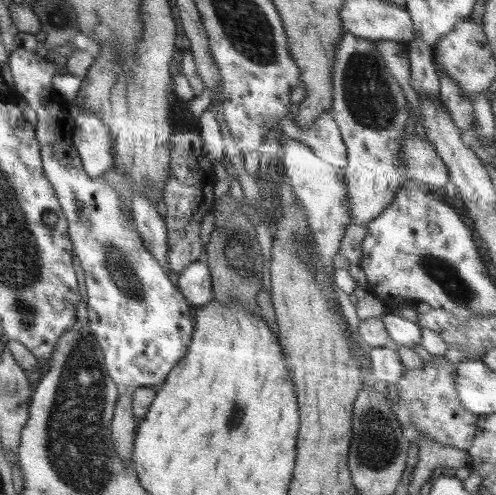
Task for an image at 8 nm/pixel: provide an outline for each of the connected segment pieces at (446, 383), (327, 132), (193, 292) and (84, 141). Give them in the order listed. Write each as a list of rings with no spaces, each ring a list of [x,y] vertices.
[[[432,356],[434,361],[424,362],[420,370],[409,370],[402,374],[393,393],[389,395],[392,411],[396,413],[402,432],[408,442],[418,444],[419,436],[430,434],[432,439],[444,446],[454,446],[460,450],[467,450],[474,440],[478,428],[476,414],[462,408],[456,388],[454,388],[454,371],[456,363],[448,362],[444,356]]]
[[[332,111],[320,113],[308,129],[300,128],[290,112],[278,121],[286,135],[309,146],[318,158],[322,158],[341,172],[347,165],[347,148],[343,143],[341,132],[332,117]]]
[[[204,257],[188,265],[178,276],[178,290],[186,300],[197,307],[213,300],[213,286],[210,269]]]
[[[90,110],[76,118],[74,146],[78,150],[84,171],[93,179],[100,178],[110,167],[114,167],[110,130]]]

